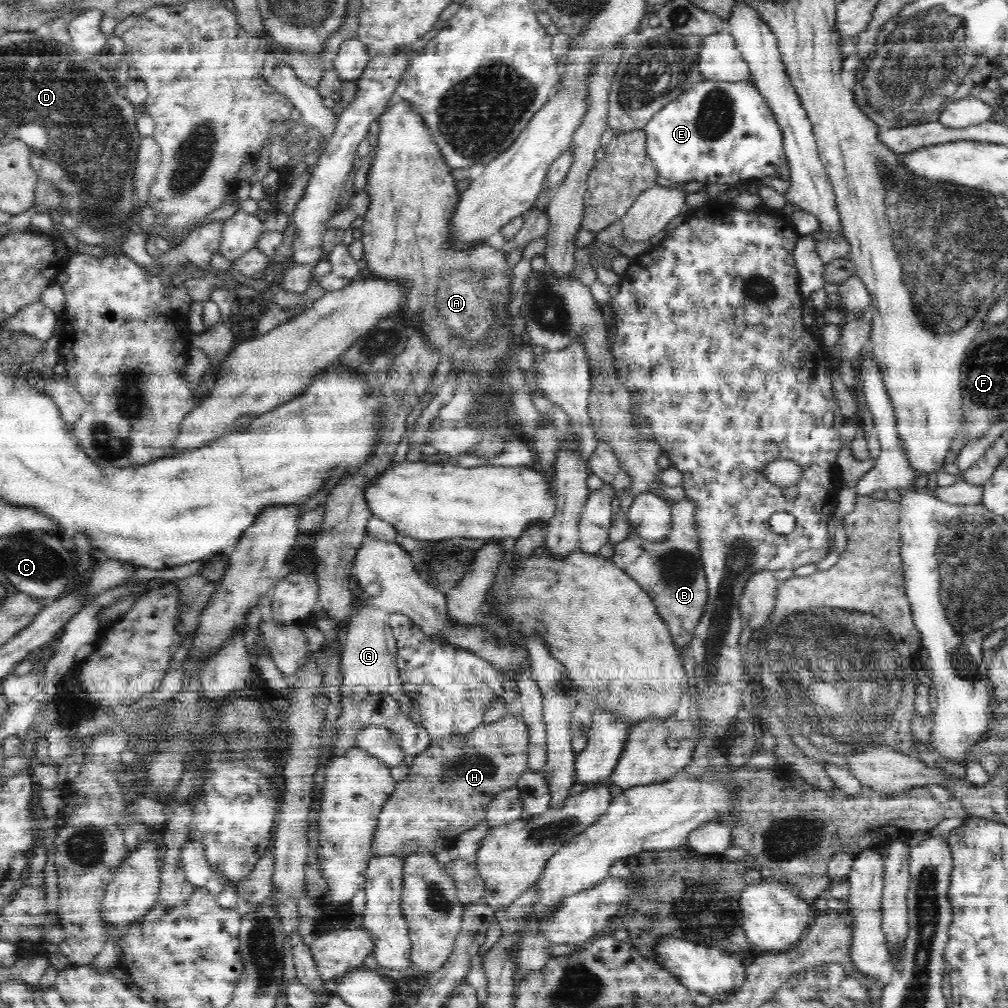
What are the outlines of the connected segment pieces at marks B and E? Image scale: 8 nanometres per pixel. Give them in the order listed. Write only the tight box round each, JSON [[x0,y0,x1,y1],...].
[[610,496,709,657],[646,79,784,184]]

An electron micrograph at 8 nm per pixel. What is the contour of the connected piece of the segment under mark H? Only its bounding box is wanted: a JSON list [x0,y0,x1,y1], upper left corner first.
[372,714,530,858]

